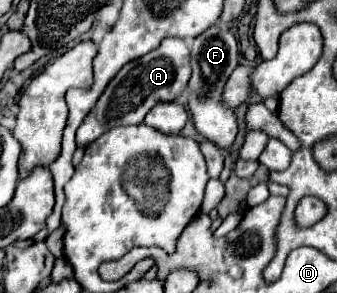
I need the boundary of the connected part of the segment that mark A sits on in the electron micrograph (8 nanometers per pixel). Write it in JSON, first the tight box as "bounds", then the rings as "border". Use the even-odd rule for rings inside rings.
{"bounds":[76,39,190,147],"border":[[[164,39],[154,51],[146,53],[144,57],[138,57],[130,63],[126,63],[116,77],[108,83],[104,93],[100,95],[98,103],[76,133],[76,145],[86,147],[94,139],[98,139],[106,129],[120,127],[120,125],[138,125],[144,121],[146,113],[160,101],[176,101],[189,81],[190,74],[190,47],[184,39]]]}

